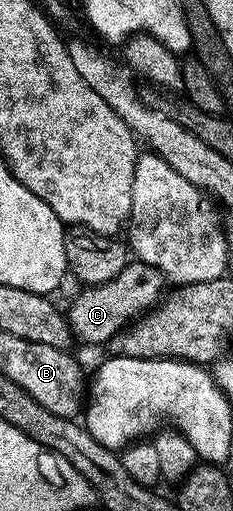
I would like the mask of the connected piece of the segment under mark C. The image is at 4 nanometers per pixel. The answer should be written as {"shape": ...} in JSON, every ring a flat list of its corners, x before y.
{"shape":[[130,260,125,263,123,272,119,272,119,276,115,276,111,280,107,280,98,286,91,286,82,289,76,298,72,299,70,310,67,310,69,320,69,328,73,331,74,339,78,343,86,342,89,346,101,346,112,343,115,335,120,334,122,330,133,325,143,314,148,314,158,302,161,301,166,293,165,285,167,279,160,270,157,270,151,264,140,260]]}

